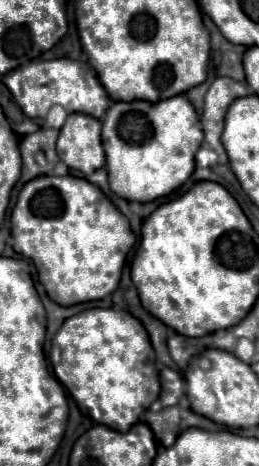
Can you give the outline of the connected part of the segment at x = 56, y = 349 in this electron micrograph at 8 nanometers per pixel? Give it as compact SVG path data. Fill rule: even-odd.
M93 308L67 318L52 342L49 358L54 373L77 400L81 412L117 432L127 432L139 420L141 412L159 396L159 376L149 334L143 324L125 310L117 312L111 308Z

